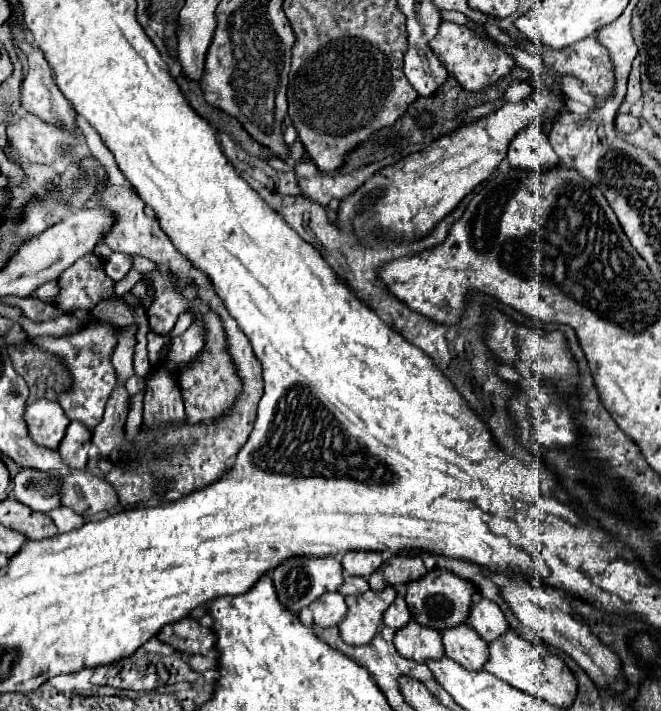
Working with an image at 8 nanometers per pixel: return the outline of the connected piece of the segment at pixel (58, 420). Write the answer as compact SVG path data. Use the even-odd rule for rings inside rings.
M36 400L26 408L26 424L36 444L56 450L70 424L62 406L52 400Z

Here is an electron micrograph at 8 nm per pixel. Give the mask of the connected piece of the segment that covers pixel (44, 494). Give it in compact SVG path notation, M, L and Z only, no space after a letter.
M20 470L14 476L14 496L18 502L38 512L50 512L60 506L58 482L36 470Z

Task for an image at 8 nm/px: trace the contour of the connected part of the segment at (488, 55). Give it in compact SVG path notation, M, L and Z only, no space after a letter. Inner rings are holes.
M442 22L438 34L430 40L430 46L434 52L438 52L448 74L452 74L464 90L484 90L486 86L498 82L516 68L514 58L506 54L500 46L496 46L492 40L480 36L468 26L460 26L454 22Z

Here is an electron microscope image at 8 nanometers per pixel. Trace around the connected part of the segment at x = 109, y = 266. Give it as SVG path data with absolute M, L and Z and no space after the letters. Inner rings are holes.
M112 252L105 266L106 274L116 282L121 280L132 268L132 258L129 253Z

